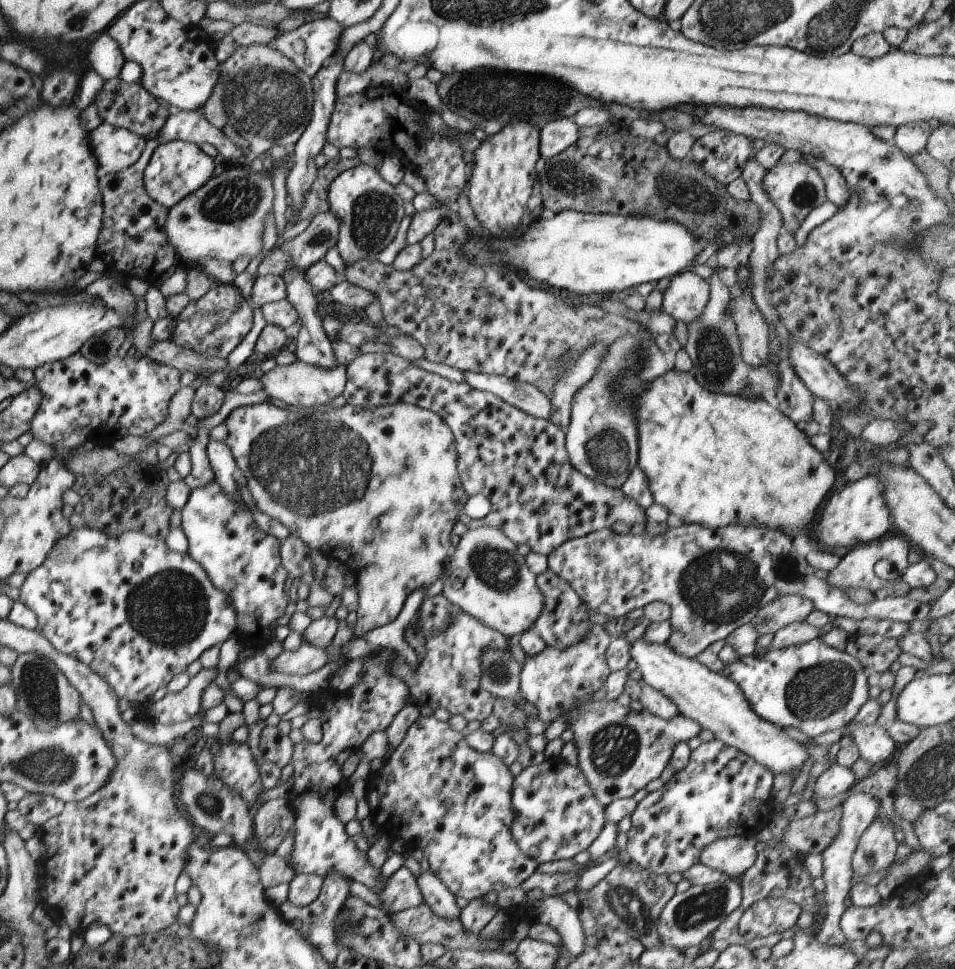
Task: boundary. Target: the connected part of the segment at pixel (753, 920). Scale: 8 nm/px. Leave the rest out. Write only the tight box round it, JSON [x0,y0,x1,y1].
[738,898,799,941]

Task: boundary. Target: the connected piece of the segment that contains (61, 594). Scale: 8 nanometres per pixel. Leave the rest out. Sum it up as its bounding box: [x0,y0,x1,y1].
[18,526,236,706]

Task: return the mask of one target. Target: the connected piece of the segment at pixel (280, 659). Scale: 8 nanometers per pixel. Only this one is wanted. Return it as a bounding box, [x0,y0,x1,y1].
[270,641,327,675]

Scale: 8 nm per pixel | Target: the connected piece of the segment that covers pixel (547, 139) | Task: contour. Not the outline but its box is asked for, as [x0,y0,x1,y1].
[539,117,578,161]

